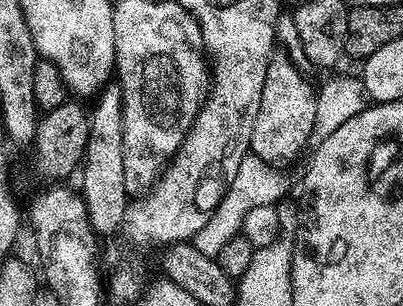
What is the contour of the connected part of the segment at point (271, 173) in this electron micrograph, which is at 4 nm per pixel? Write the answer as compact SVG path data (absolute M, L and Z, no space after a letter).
M248 154L242 159L234 178L227 187L226 193L219 202L218 208L211 214L209 221L202 225L202 229L191 239L200 253L204 256L215 258L217 253L226 245L227 241L241 232L240 227L246 213L255 206L272 205L281 202L290 187L287 175L282 173L281 168L268 163L257 155Z

